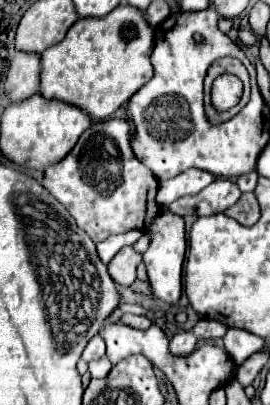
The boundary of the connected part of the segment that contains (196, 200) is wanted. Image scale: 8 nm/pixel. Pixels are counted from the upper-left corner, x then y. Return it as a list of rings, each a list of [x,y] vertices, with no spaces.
[[[217,178],[213,184],[203,188],[199,194],[179,198],[167,210],[179,216],[185,216],[185,214],[209,216],[209,214],[225,212],[229,206],[233,206],[239,200],[239,196],[241,196],[241,190],[237,188],[235,182]]]

